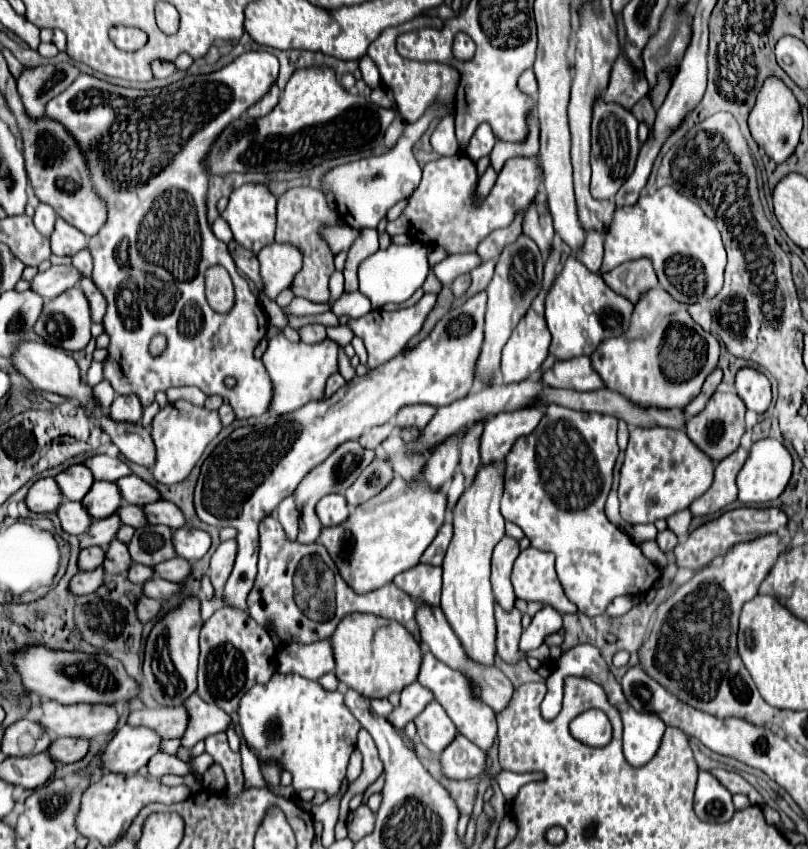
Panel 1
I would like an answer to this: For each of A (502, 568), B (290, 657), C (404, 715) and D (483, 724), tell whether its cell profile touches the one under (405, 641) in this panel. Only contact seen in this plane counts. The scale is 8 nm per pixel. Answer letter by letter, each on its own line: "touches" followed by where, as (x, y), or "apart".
A: apart
B: touches (332, 654)
C: touches (407, 685)
D: touches (420, 664)

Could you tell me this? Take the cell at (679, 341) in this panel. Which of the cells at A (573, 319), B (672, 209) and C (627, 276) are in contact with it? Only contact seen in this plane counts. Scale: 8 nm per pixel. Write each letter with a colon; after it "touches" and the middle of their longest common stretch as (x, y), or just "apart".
A: touches (617, 335)
B: touches (672, 295)
C: touches (645, 291)

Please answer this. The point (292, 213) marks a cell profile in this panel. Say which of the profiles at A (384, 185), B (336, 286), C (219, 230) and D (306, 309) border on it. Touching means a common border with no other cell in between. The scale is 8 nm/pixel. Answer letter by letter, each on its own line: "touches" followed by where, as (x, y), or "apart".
A: touches (338, 215)
B: touches (328, 284)
C: apart
D: touches (310, 300)

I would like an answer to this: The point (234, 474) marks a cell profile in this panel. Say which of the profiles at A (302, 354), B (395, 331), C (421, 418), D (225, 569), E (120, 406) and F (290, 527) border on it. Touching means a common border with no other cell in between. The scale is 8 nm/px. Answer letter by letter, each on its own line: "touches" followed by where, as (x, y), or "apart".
A: touches (296, 409)
B: touches (387, 361)
C: touches (413, 403)
D: touches (232, 566)
E: apart
F: touches (281, 501)

